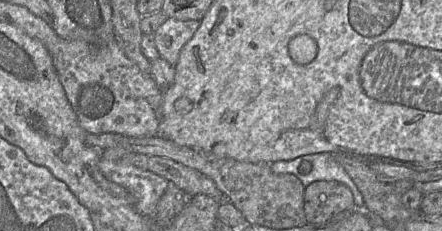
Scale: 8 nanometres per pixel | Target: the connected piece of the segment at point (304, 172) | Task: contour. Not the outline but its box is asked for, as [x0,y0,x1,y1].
[270,153,363,209]

